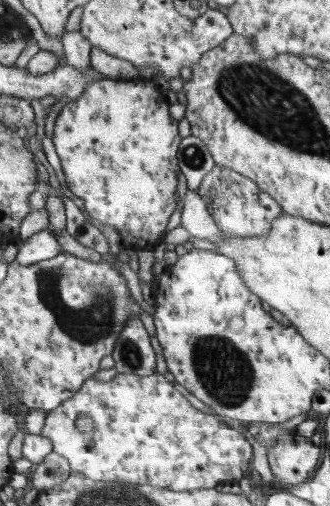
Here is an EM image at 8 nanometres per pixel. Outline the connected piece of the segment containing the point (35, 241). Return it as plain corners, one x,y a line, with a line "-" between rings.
49,229
41,231
18,245
16,260
23,266
33,265
63,254
64,247

